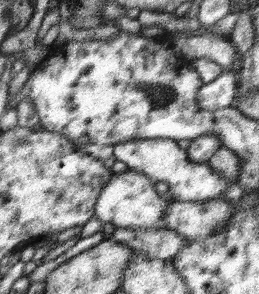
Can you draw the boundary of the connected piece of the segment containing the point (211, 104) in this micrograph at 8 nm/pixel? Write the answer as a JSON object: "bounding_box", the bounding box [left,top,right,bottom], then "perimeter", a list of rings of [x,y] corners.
{"bounding_box":[199,71,236,111],"perimeter":[[[224,71],[217,80],[204,83],[199,91],[201,111],[217,111],[230,107],[236,101],[236,73]]]}

